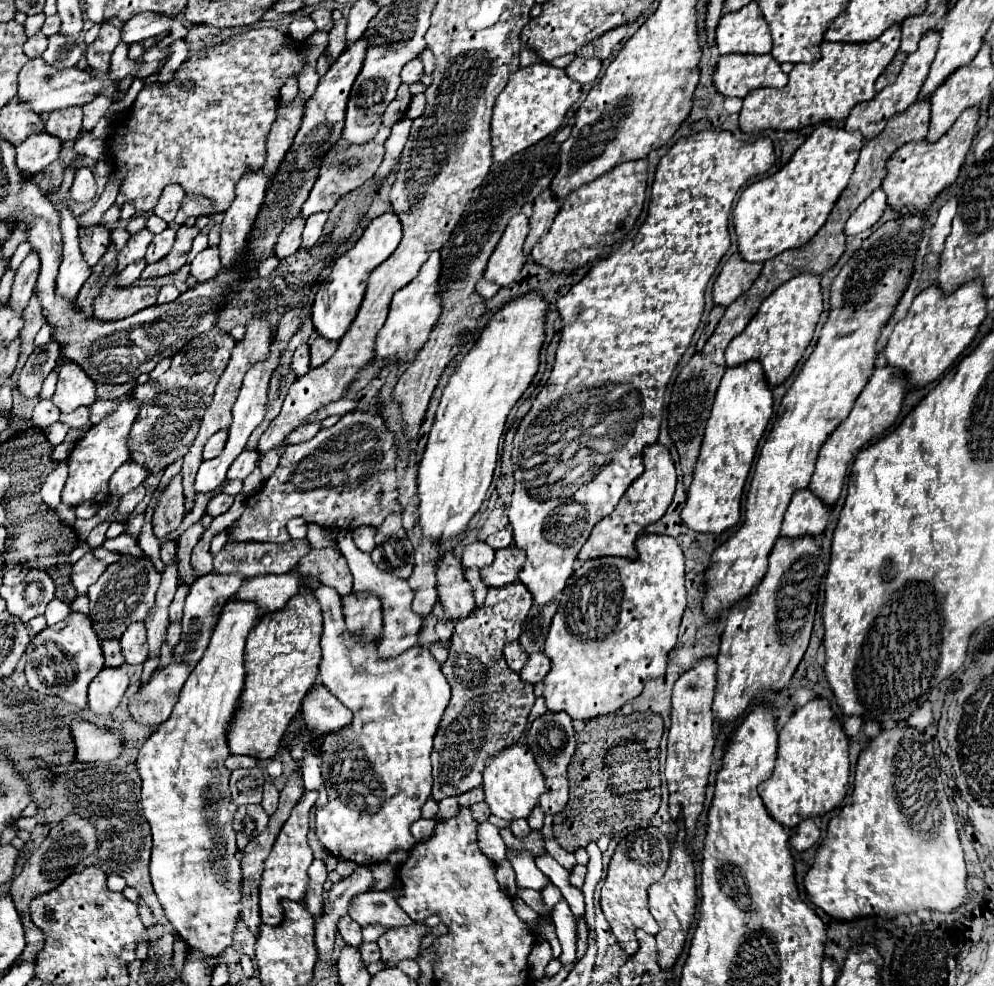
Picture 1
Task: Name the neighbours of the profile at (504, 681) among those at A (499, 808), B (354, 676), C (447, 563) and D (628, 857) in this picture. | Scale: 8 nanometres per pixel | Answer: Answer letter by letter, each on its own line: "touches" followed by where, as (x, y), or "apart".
A: touches (495, 755)
B: touches (438, 728)
C: touches (468, 616)
D: apart

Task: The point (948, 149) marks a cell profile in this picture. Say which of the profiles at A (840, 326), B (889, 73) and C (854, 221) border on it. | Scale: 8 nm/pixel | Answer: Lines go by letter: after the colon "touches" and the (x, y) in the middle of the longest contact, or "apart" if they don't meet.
A: touches (910, 212)
B: apart
C: touches (885, 194)

